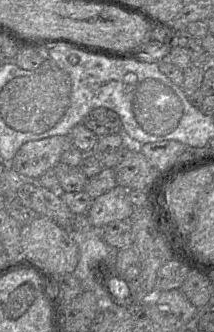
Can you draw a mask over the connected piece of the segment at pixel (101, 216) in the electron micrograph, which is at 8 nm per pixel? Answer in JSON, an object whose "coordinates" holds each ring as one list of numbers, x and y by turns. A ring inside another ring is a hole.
{"coordinates":[[117,185,95,198,87,213,90,224,96,229,101,229,113,221,129,219,133,212,133,204,128,197,128,190,134,189]]}

